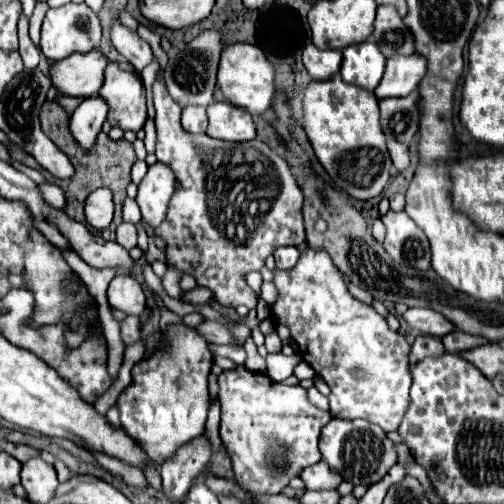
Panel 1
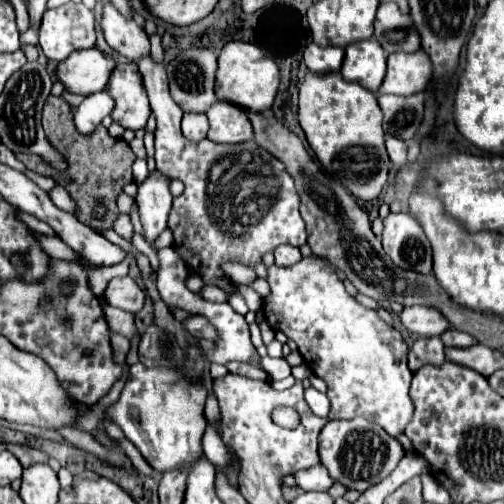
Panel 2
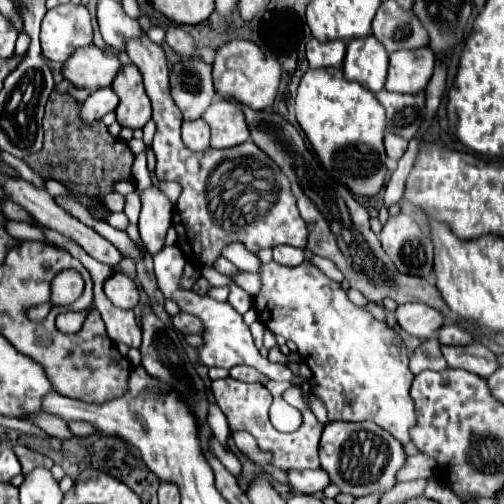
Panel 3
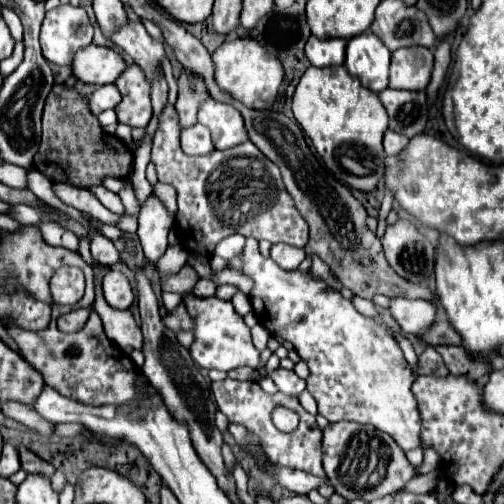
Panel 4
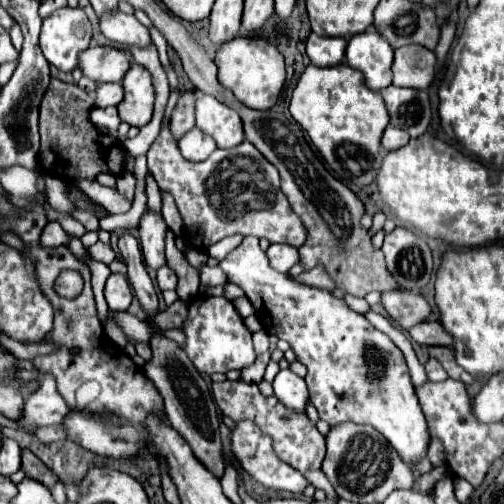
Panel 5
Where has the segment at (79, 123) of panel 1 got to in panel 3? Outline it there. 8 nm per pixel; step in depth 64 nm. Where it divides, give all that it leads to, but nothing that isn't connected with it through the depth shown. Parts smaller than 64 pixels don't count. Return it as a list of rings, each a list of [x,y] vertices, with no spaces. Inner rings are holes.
[[[112,88],[96,90],[82,104],[82,108],[80,108],[80,120],[84,120],[86,124],[92,124],[92,122],[100,120],[104,114],[114,112],[116,106],[118,106],[118,96],[112,92]]]

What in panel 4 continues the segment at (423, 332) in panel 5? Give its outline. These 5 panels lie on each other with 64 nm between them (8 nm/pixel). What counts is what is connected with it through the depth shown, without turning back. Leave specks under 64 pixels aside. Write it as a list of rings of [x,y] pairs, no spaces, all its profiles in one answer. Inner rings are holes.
[[[440,316],[438,322],[426,330],[424,336],[420,336],[426,340],[426,344],[438,346],[438,344],[460,344],[460,336],[456,336],[456,330],[452,328],[452,324],[448,324],[446,316]]]

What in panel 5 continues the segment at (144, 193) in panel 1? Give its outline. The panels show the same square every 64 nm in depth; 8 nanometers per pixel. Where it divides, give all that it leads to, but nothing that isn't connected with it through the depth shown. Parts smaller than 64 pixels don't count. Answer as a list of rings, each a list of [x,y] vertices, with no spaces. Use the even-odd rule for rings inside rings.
[[[148,208],[140,218],[138,232],[140,232],[140,248],[142,248],[146,264],[150,268],[164,266],[166,264],[164,238],[166,238],[168,226],[166,226],[162,214]]]

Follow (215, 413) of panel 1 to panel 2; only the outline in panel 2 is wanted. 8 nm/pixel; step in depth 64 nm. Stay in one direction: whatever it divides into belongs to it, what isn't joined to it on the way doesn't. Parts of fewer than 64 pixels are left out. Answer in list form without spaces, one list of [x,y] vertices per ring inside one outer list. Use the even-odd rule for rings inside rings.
[[[210,422],[206,426],[206,432],[204,432],[204,438],[202,438],[202,448],[204,448],[204,454],[208,456],[210,462],[220,462],[222,466],[230,464],[232,456],[228,452],[228,448],[224,446],[222,438],[220,438],[220,432],[218,432],[218,422]]]

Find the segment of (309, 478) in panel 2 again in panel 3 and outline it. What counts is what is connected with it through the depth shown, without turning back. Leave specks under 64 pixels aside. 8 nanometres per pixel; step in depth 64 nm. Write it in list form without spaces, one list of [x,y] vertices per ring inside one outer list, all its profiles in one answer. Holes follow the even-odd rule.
[[[316,468],[316,470],[290,470],[288,478],[290,478],[290,484],[294,486],[294,490],[300,492],[300,494],[322,492],[330,484],[330,476],[322,468]]]

